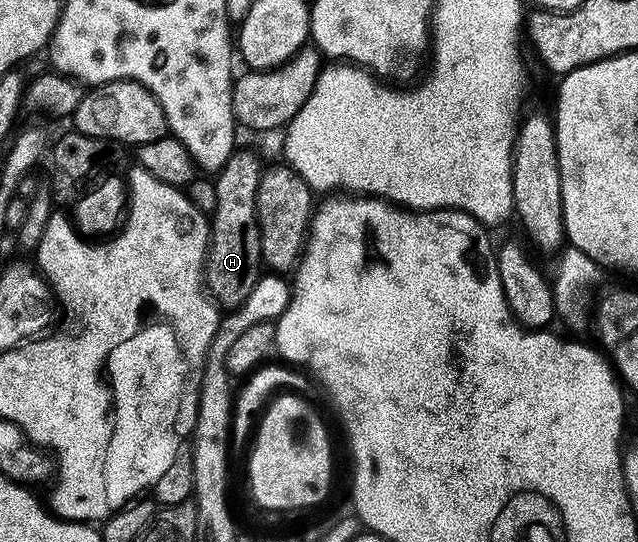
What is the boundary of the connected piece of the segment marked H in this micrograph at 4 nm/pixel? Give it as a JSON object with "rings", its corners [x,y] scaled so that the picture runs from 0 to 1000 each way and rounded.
{"rings":[[[371,275],[334,330],[339,386],[328,397],[329,448],[318,489],[318,511],[323,535],[350,570],[375,566],[378,555],[384,555],[384,548],[397,541],[397,526],[403,526],[409,506],[412,469],[400,365],[414,314],[415,301],[411,301],[397,280]]]}

